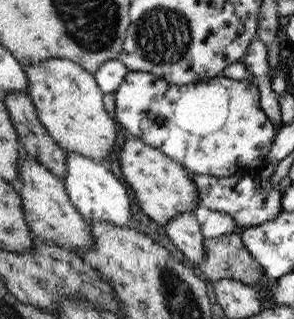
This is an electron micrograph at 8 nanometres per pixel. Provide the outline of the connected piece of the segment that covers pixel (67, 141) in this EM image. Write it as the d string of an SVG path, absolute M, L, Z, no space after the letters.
M63 57L45 58L39 64L21 62L21 65L29 79L27 94L53 141L66 152L83 154L91 160L105 163L104 159L117 144L118 125L115 125L103 105L104 92L96 83L94 74Z

